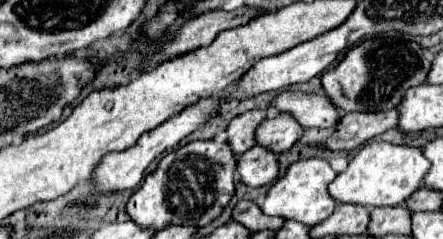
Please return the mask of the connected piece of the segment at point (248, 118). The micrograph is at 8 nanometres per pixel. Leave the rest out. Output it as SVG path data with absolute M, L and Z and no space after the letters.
M251 110L235 116L227 124L227 144L235 156L241 156L255 146L255 128L265 120L265 110Z

